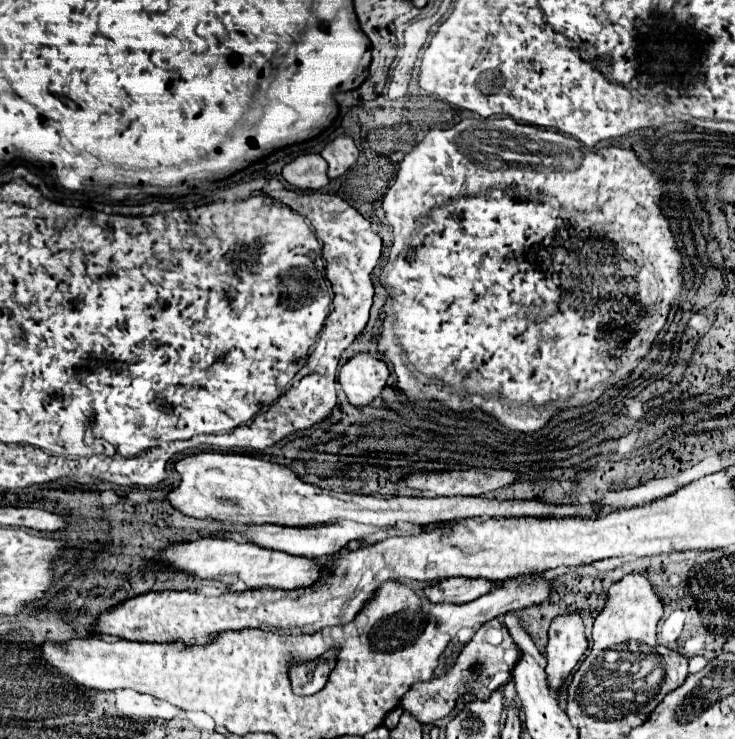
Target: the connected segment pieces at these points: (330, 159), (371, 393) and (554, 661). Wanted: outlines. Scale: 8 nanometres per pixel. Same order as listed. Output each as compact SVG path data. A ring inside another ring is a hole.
M348 134L336 136L332 142L328 142L322 150L322 158L328 162L328 178L342 176L358 160L358 154L360 152Z
M358 352L340 368L340 384L352 404L370 404L388 380L388 362L380 354Z
M578 610L556 616L548 630L548 646L546 646L546 674L552 690L558 690L562 682L576 670L588 648L588 640L584 634L582 616Z

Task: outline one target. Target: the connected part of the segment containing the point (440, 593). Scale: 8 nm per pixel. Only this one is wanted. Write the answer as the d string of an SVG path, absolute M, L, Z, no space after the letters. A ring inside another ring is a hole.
M446 578L446 580L438 580L430 586L426 586L424 598L430 600L432 604L438 602L450 602L450 604L466 604L476 600L478 596L484 596L486 592L490 592L490 588L494 586L494 582L490 580L472 580L472 578Z

